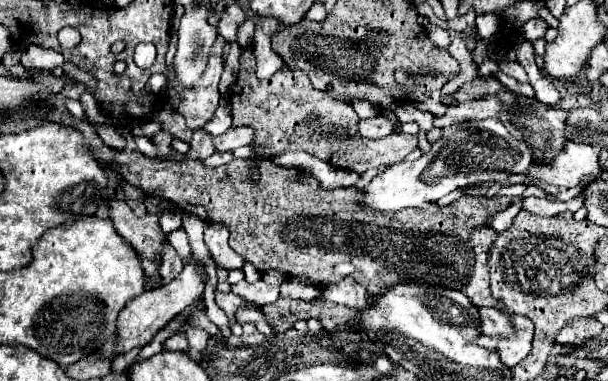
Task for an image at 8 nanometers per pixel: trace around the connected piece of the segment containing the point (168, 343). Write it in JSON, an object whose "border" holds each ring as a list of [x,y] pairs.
{"border":[[[176,333],[176,335],[172,335],[170,339],[166,339],[164,341],[164,347],[168,349],[168,351],[184,351],[186,349],[186,337],[184,337],[184,333]]]}

